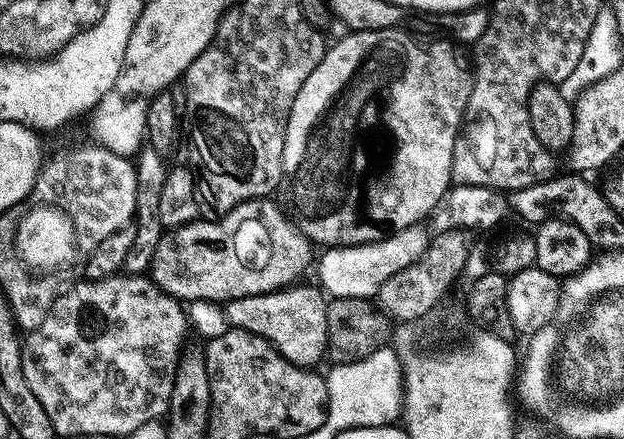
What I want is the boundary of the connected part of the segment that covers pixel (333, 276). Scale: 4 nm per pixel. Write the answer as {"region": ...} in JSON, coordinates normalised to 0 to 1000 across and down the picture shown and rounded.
{"region":[[[660,513],[659,517],[647,519],[646,526],[636,531],[625,531],[622,540],[599,556],[575,556],[575,558],[550,558],[550,560],[529,560],[522,565],[513,590],[510,588],[508,626],[511,631],[510,647],[513,656],[529,679],[575,679],[587,681],[603,674],[604,663],[623,631],[630,631],[633,622],[665,601],[670,592],[679,585],[688,565],[691,547],[689,528],[683,528],[679,515]]]}

